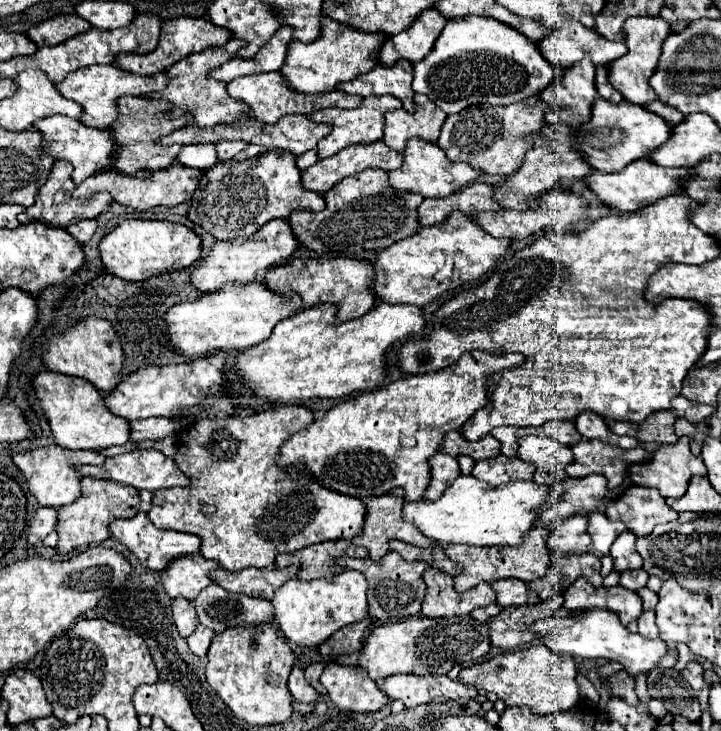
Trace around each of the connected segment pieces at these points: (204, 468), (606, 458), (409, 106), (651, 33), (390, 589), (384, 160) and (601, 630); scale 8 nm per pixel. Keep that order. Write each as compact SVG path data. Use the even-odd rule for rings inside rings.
M279 406L269 408L265 412L257 412L251 416L229 416L229 418L213 418L199 420L189 430L177 438L177 452L173 460L179 470L191 480L191 490L165 488L153 492L151 510L147 512L149 520L157 528L189 532L201 538L201 556L207 560L217 560L225 570L237 572L243 568L267 568L275 562L275 556L281 552L295 552L311 544L327 542L327 540L351 540L361 532L361 520L365 520L365 506L357 498L341 496L331 490L321 488L313 478L301 474L295 480L285 476L281 468L275 464L275 456L281 444L301 428L307 428L313 422L313 412L303 406ZM203 504L213 504L215 514L205 516L201 512Z
M581 440L573 448L573 464L565 470L567 476L583 478L589 474L601 474L607 478L607 486L617 488L631 464L643 462L649 452L637 446L635 450L621 450L601 440Z
M399 60L393 66L373 66L369 72L355 76L349 82L337 84L335 90L357 94L361 98L377 96L377 94L391 94L403 102L403 108L407 112L413 112L413 66L407 60Z
M633 16L629 20L625 20L623 24L623 34L625 34L625 46L627 46L627 54L613 60L607 68L609 68L609 82L615 90L621 92L621 96L627 102L633 104L645 104L651 100L657 100L653 96L653 92L649 92L649 76L653 74L653 68L657 64L657 56L661 56L661 40L665 40L665 36L671 32L671 26L663 20L663 18L639 18Z
M387 552L381 560L369 560L369 558L337 558L337 564L343 568L359 570L367 582L367 602L369 602L369 616L377 622L387 620L403 620L409 616L417 616L421 612L421 600L425 596L425 582L423 572L429 568L425 562L407 562L397 552Z
M381 140L379 142L373 142L369 146L349 146L349 148L343 148L341 152L337 152L337 156L329 156L329 158L323 158L323 160L317 160L313 166L309 166L307 170L301 172L301 186L309 192L319 192L319 194L325 194L329 188L333 188L333 184L341 182L343 178L347 176L355 176L359 174L361 170L367 170L367 168L381 168L385 172L391 172L391 170L397 170L401 168L403 160L401 160L401 154L399 152L393 152L389 146L385 146Z
M591 608L579 616L569 616L569 618L551 616L545 620L537 620L533 624L533 632L543 636L547 646L557 652L565 652L565 654L571 654L577 658L615 660L625 666L625 670L631 678L637 678L641 672L651 670L667 652L667 644L661 638L649 640L649 638L643 638L641 634L631 634L619 622L617 614L609 608Z

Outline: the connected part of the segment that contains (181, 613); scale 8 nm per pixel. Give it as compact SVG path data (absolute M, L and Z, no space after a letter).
M175 598L173 600L173 620L175 620L175 626L179 630L179 636L183 636L183 638L191 636L195 626L199 624L193 602L189 602L185 598Z

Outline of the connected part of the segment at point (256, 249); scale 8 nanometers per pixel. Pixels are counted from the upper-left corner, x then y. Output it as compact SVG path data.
M271 220L269 224L261 226L255 234L245 238L235 238L229 242L215 242L209 250L209 254L199 262L199 266L191 272L191 284L199 292L213 292L229 282L253 282L259 280L259 274L265 270L283 264L295 250L297 240L293 240L293 232L289 232L289 226L285 220Z

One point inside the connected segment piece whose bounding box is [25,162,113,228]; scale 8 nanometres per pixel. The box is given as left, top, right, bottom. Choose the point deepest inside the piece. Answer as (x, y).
(54, 205)

